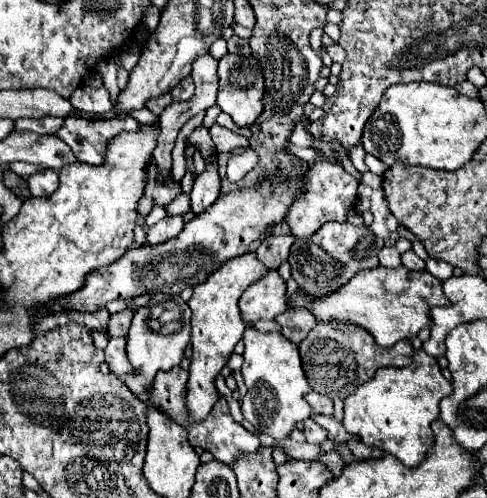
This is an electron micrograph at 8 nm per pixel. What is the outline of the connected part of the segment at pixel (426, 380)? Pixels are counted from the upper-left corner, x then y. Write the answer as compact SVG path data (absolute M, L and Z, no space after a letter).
M422 349L414 351L412 363L406 367L382 367L380 371L376 371L374 379L370 379L368 383L364 383L364 387L358 387L346 401L344 401L344 427L348 433L358 435L360 441L364 441L368 447L376 447L392 457L396 457L400 463L404 463L406 467L416 467L424 457L426 451L432 447L432 421L438 419L438 405L442 401L442 397L452 395L452 385L450 381L444 379L440 365L436 361L436 357L430 357L428 353L424 353Z

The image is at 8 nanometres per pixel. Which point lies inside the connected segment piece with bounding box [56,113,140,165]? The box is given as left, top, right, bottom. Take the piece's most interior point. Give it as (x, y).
(88, 139)

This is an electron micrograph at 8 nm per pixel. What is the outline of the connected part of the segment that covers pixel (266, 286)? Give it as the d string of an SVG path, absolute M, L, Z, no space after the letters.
M270 269L240 297L242 317L250 325L260 319L274 319L286 309L286 281L278 275L276 269Z

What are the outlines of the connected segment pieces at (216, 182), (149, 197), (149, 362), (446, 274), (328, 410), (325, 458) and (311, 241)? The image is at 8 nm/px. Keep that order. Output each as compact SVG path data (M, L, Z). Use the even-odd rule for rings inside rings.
M216 153L210 155L210 163L204 167L204 171L194 181L194 189L190 195L192 195L194 213L206 211L220 197L220 175L218 175Z
M156 161L152 163L152 167L148 167L148 179L146 179L146 187L144 187L144 195L140 197L140 203L136 207L136 211L146 217L154 205L166 207L170 205L178 195L182 193L182 185L174 183L170 179L160 181L158 179L158 165Z
M156 295L146 307L136 309L132 325L130 325L130 333L128 333L128 341L126 341L126 355L128 361L134 369L134 375L120 375L120 379L130 387L130 391L134 395L142 395L142 391L148 391L152 385L152 379L156 377L158 371L170 371L172 367L180 365L182 357L184 357L184 349L190 343L190 307L176 295L176 297L166 297L166 295ZM164 299L172 299L178 303L180 311L182 311L182 329L172 333L172 335L160 335L160 333L152 333L148 327L148 315L150 315L150 307L158 301Z
M426 259L426 269L428 273L432 273L434 277L438 277L440 281L446 281L452 277L452 265L446 261L438 261L438 259Z
M311 391L304 396L310 407L314 409L314 413L322 413L322 415L332 415L332 399L327 395Z
M334 447L330 453L324 453L324 455L320 457L320 461L334 473L334 477L338 477L340 471L342 471L342 467L346 465L346 463L340 459L340 453L336 451L336 447Z
M348 221L344 223L324 223L316 235L308 239L296 239L288 257L292 267L292 277L302 291L314 297L328 295L348 283L358 271L374 269L378 265L378 251L384 247L384 241L376 237L370 227L354 227Z

